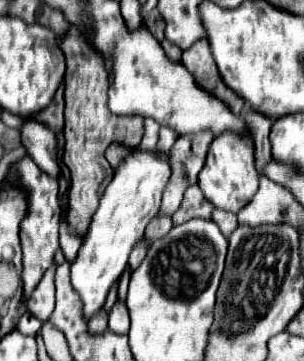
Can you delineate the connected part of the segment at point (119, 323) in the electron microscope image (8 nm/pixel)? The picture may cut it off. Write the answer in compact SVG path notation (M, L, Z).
M117 301L113 309L109 311L109 329L119 335L129 333L129 315L127 315L127 307L123 301Z

